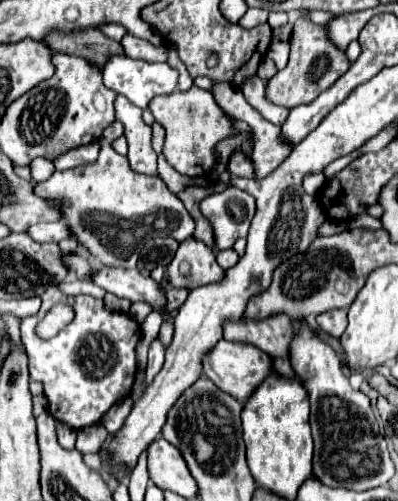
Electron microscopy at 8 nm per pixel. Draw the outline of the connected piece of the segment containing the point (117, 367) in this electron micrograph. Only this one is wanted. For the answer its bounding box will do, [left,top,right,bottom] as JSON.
[21,286,141,430]

